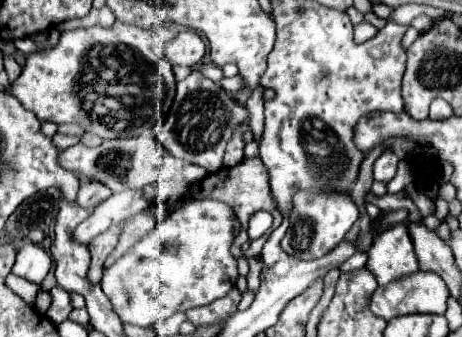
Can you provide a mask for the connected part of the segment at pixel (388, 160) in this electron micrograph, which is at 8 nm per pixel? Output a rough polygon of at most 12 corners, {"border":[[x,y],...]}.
{"border":[[382,154],[374,162],[374,180],[390,182],[398,156]]}

